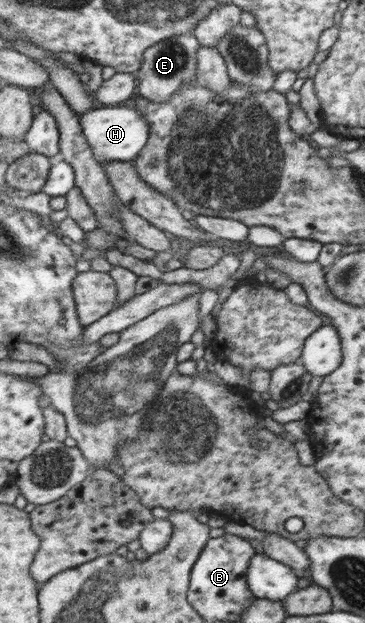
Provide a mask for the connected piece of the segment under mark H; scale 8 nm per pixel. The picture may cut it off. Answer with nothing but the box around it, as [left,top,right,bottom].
[77,106,150,164]

